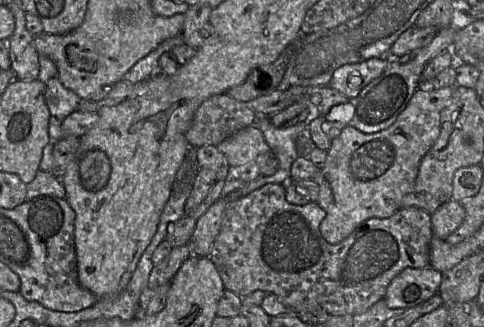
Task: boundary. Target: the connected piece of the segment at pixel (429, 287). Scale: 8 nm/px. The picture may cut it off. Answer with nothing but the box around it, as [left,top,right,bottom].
[383,267,442,308]

